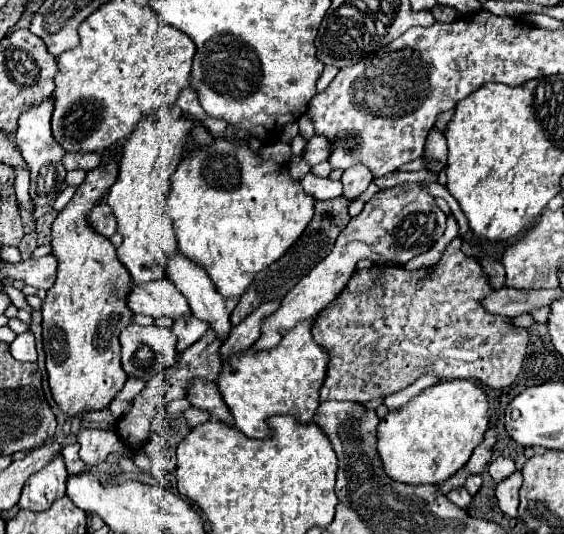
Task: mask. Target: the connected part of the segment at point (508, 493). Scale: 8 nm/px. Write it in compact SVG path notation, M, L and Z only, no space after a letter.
M515 471L513 475L509 475L509 479L501 481L495 489L495 497L497 497L497 503L499 503L499 509L509 515L509 517L519 517L517 515L517 505L519 505L519 487L521 487L523 479L521 479L521 473Z

